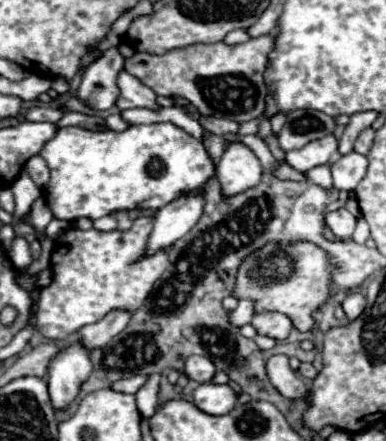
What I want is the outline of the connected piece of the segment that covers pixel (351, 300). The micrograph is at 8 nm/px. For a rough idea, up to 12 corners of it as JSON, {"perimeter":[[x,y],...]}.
{"perimeter":[[349,292],[341,306],[347,318],[363,312],[367,298],[359,292]]}

